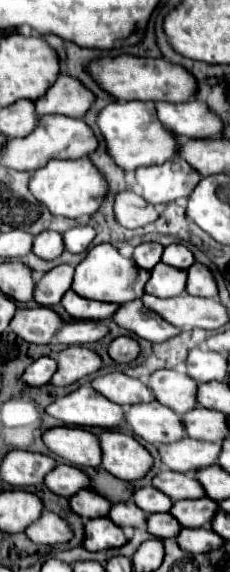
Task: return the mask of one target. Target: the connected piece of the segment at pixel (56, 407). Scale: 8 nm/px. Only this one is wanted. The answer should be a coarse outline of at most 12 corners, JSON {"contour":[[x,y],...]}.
{"contour":[[90,385],[58,397],[46,413],[66,425],[120,427],[122,405]]}

